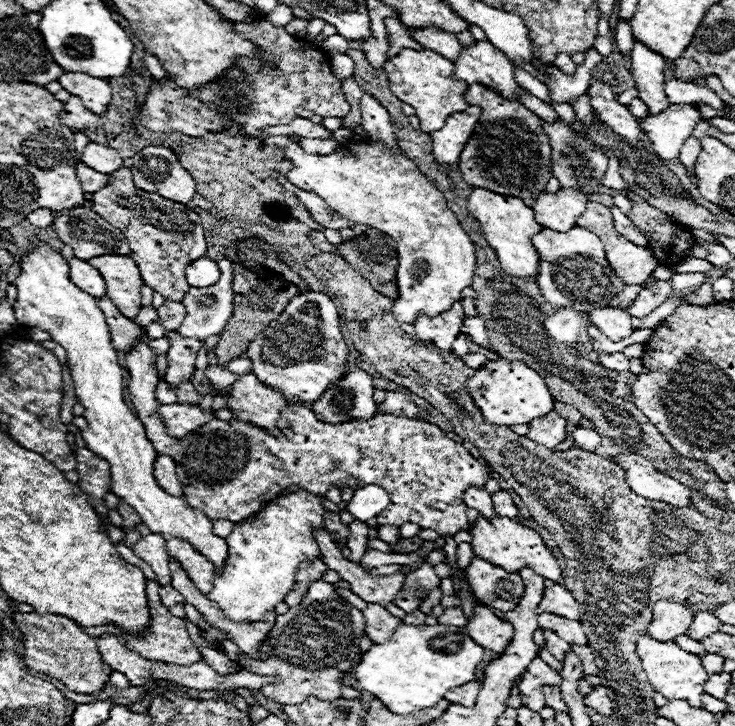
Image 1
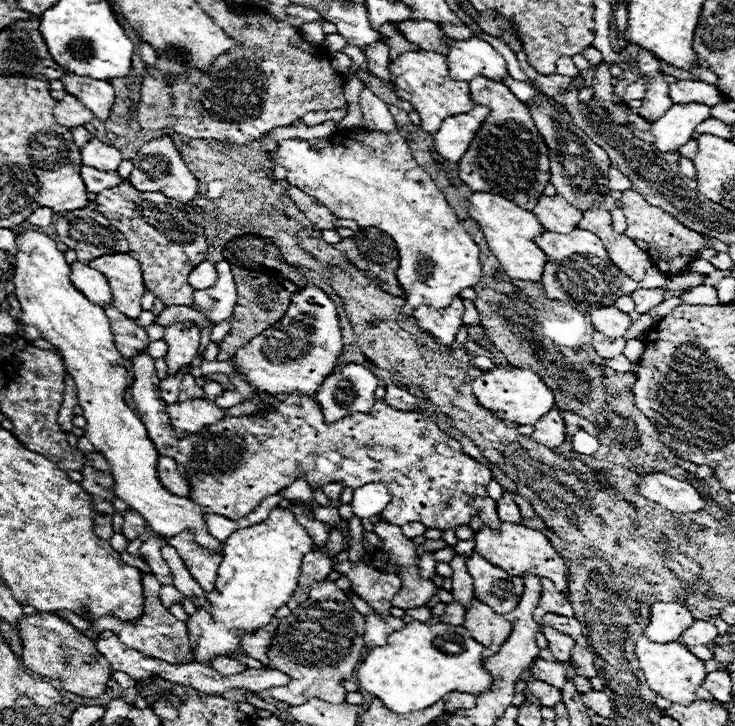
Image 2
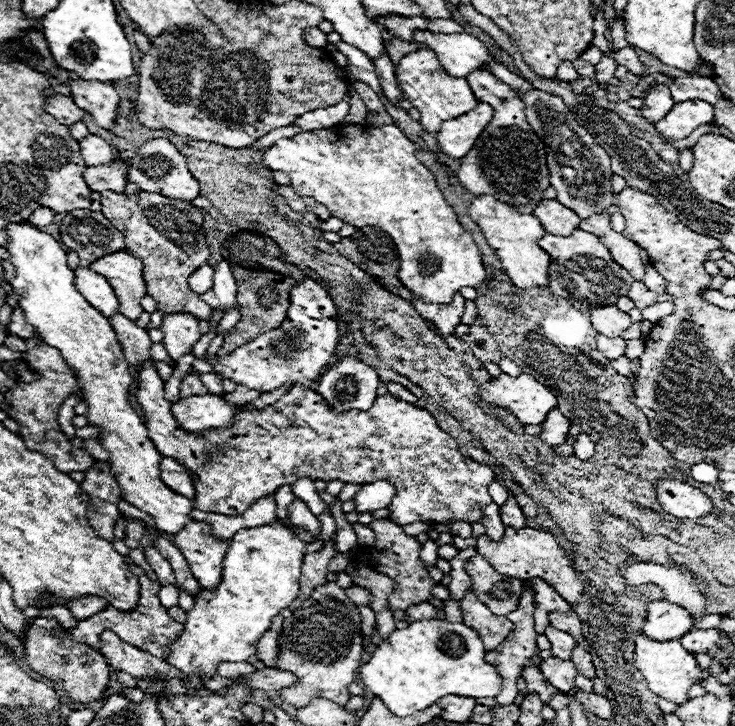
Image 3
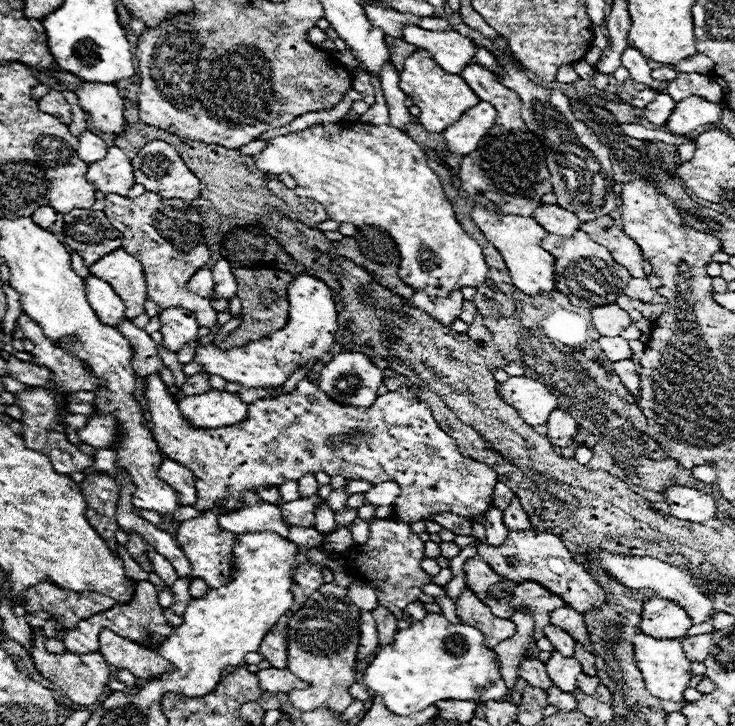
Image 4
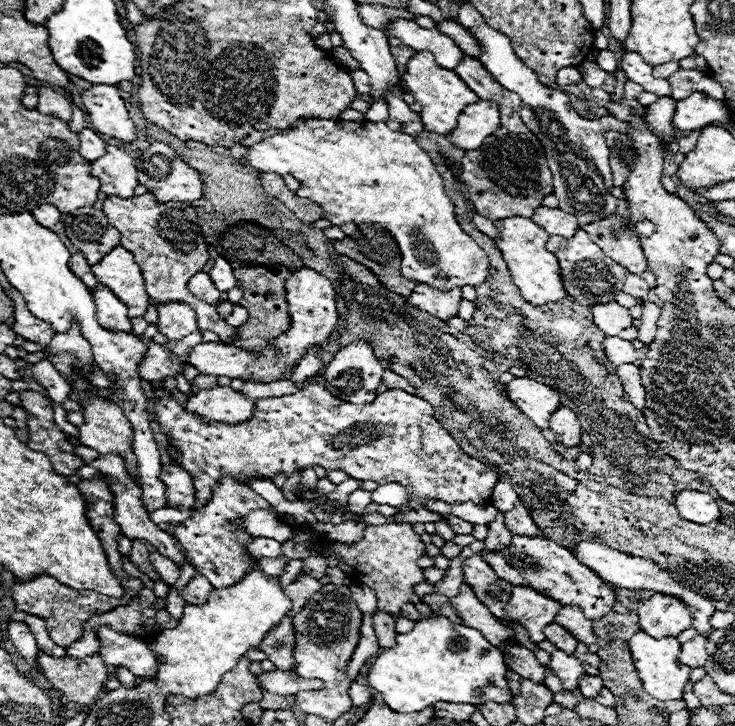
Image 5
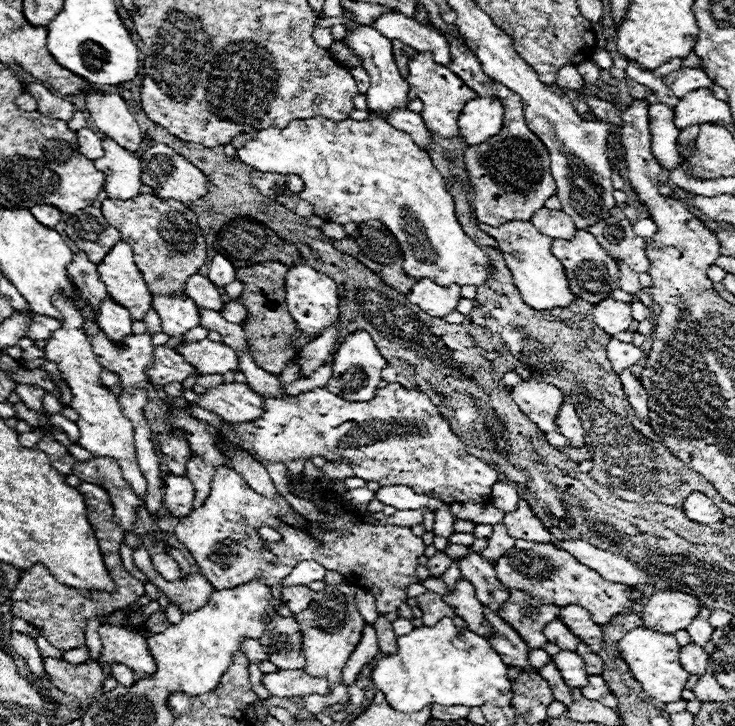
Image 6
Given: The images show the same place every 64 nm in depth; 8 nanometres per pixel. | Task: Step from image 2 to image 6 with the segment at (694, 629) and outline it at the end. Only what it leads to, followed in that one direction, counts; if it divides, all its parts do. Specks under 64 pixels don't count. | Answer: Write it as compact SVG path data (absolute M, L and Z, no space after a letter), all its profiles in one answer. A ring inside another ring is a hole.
M686 644L686 646L682 646L680 664L682 664L690 674L704 676L704 674L706 674L706 662L708 662L708 654L704 652L704 648L698 648L696 644Z

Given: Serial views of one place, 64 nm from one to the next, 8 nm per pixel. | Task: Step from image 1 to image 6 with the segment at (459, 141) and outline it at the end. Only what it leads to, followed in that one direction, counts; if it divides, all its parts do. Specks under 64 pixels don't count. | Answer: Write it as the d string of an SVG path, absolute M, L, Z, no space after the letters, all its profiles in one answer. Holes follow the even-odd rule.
M496 98L470 100L458 118L460 138L468 146L482 144L482 140L488 140L490 136L500 132L502 116L504 116L504 108L500 100Z

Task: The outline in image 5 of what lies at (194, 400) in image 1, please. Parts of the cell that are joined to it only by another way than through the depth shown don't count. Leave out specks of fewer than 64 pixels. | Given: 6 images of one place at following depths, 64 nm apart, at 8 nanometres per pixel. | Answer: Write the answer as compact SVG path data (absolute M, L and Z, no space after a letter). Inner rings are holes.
M198 374L192 382L190 382L190 392L198 394L202 390L210 390L216 386L216 376L206 376L206 374Z

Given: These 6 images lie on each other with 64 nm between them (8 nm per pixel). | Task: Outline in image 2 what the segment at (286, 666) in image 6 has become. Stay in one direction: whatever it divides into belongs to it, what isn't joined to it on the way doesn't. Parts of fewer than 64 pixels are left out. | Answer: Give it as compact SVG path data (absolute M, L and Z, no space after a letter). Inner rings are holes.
M278 618L270 620L270 624L266 624L266 628L258 628L258 632L252 632L250 636L242 636L242 648L256 660L260 660L262 664L268 664L268 656L266 650L270 646L270 640L274 636L278 628Z

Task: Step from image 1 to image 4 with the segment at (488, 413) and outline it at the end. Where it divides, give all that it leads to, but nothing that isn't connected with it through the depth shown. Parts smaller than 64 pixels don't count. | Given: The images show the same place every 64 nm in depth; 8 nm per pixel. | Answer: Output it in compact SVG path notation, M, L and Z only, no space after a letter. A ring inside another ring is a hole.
M510 376L506 382L498 384L498 394L506 404L516 408L520 418L530 426L546 424L550 412L556 408L556 396L540 382L528 376Z

